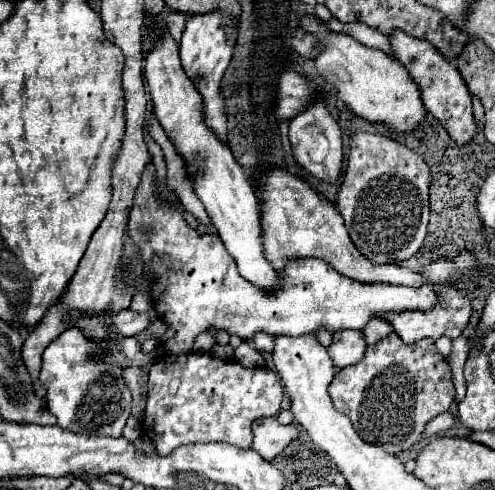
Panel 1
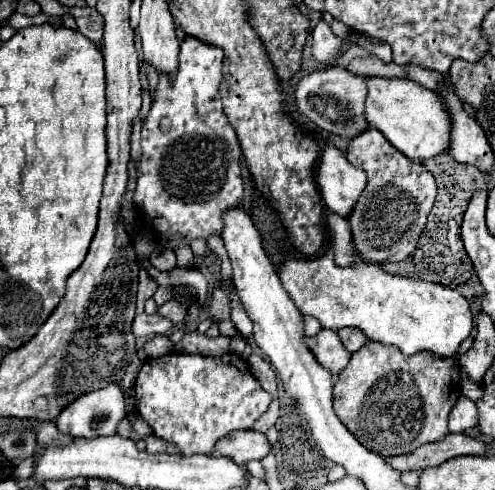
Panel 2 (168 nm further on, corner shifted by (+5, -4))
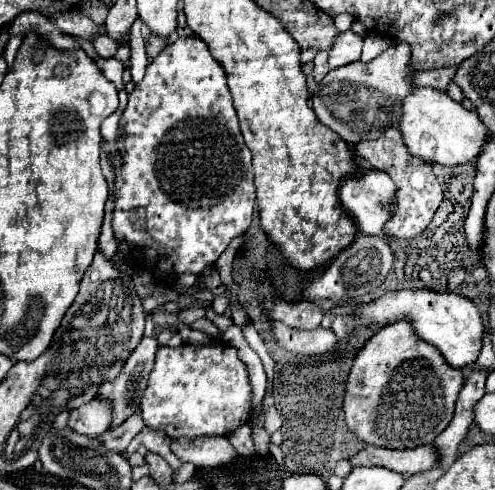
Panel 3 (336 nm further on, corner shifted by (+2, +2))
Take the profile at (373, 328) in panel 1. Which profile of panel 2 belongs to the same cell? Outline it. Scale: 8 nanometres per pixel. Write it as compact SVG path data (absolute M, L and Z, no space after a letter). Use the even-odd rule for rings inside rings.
M341 329L341 331L339 331L339 337L341 337L343 345L345 345L351 353L359 351L365 343L369 343L369 339L365 339L365 335L363 335L361 331L357 331L357 329Z

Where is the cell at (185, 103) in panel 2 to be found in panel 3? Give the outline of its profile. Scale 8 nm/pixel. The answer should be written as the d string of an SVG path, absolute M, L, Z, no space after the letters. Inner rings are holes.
M180 37L172 41L148 65L144 79L128 97L116 141L106 143L104 151L114 171L114 237L116 241L128 243L140 267L150 271L156 279L200 275L206 267L216 263L234 237L248 231L256 203L250 149L238 127L226 73L200 37ZM114 153L120 155L122 165L112 161Z

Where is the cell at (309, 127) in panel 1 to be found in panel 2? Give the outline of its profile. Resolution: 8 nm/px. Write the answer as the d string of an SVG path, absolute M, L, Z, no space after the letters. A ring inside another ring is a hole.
M325 141L315 169L315 183L323 203L341 217L347 217L363 191L365 181L365 171L353 167L333 143Z

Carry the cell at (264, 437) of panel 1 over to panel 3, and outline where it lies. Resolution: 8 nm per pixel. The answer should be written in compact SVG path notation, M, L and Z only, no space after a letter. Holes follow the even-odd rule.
M180 437L172 439L170 451L180 461L192 461L200 469L224 467L236 459L236 451L226 437Z

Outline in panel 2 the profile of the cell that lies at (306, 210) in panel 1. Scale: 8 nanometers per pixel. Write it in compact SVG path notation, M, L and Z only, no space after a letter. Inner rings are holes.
M327 239L323 253L317 257L285 255L279 265L279 279L303 315L319 319L323 327L333 331L357 327L371 341L395 345L405 355L431 351L433 355L453 357L473 329L469 303L459 291L441 283L391 275L361 259L341 267L333 259L333 239Z

